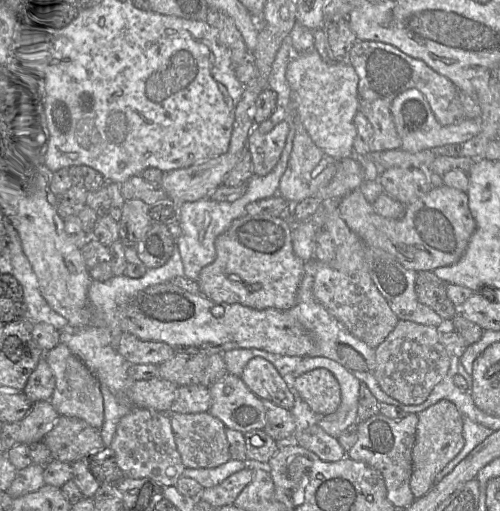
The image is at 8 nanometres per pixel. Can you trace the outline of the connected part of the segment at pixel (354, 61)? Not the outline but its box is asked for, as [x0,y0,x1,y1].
[347,41,465,153]

